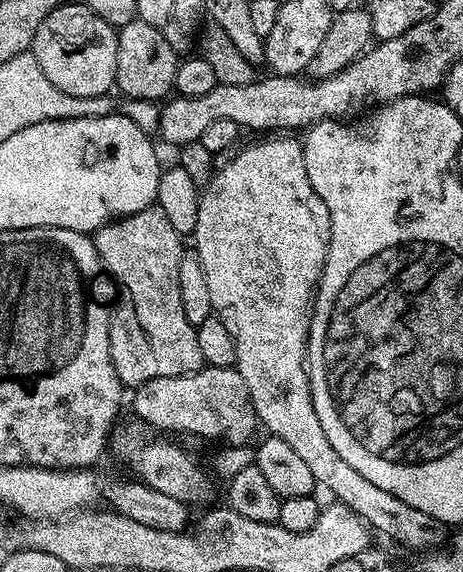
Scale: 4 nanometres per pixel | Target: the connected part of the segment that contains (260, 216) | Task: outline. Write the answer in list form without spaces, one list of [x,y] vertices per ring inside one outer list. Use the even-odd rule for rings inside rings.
[[[269,136],[266,138],[269,138],[266,142],[257,142],[254,146],[241,148],[238,155],[235,156],[235,160],[232,160],[227,168],[214,173],[213,179],[201,190],[199,220],[192,232],[192,237],[197,238],[195,252],[199,256],[199,264],[203,264],[203,272],[207,276],[213,313],[219,320],[223,320],[223,324],[227,324],[227,332],[231,332],[235,340],[235,356],[237,357],[235,368],[239,372],[239,376],[243,376],[243,384],[247,384],[247,392],[251,392],[251,404],[257,413],[258,423],[264,429],[266,426],[269,429],[266,431],[272,437],[285,441],[307,463],[311,476],[315,476],[318,487],[322,491],[325,489],[327,493],[333,494],[329,496],[343,503],[347,508],[351,508],[351,512],[358,514],[376,533],[378,530],[379,533],[386,534],[391,541],[398,542],[399,545],[406,546],[409,550],[436,551],[438,548],[444,547],[441,546],[444,542],[446,545],[446,523],[435,520],[427,512],[419,512],[419,508],[411,508],[411,504],[403,504],[403,500],[399,500],[399,496],[391,496],[391,492],[386,492],[384,488],[378,488],[376,484],[371,484],[371,480],[359,476],[359,472],[355,472],[355,468],[351,468],[351,464],[347,464],[347,460],[343,460],[343,456],[339,456],[339,452],[335,452],[335,448],[331,448],[331,440],[327,440],[327,436],[323,436],[323,424],[319,424],[319,416],[315,416],[315,404],[311,396],[307,355],[309,353],[309,324],[313,316],[313,303],[317,293],[317,283],[321,281],[321,273],[325,267],[325,257],[329,251],[329,237],[333,231],[333,225],[327,204],[323,204],[319,192],[315,192],[311,188],[311,180],[307,176],[307,164],[303,160],[304,145],[298,139],[296,142],[293,139],[296,137],[293,136]]]

